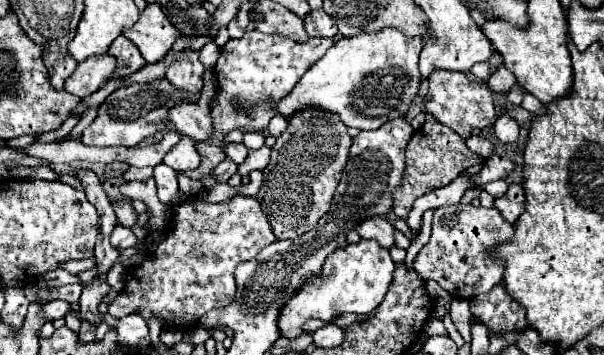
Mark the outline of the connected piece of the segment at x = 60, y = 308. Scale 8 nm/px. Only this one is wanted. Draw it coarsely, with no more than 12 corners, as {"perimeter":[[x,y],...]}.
{"perimeter":[[54,299],[44,307],[48,321],[60,319],[70,311],[70,303]]}

